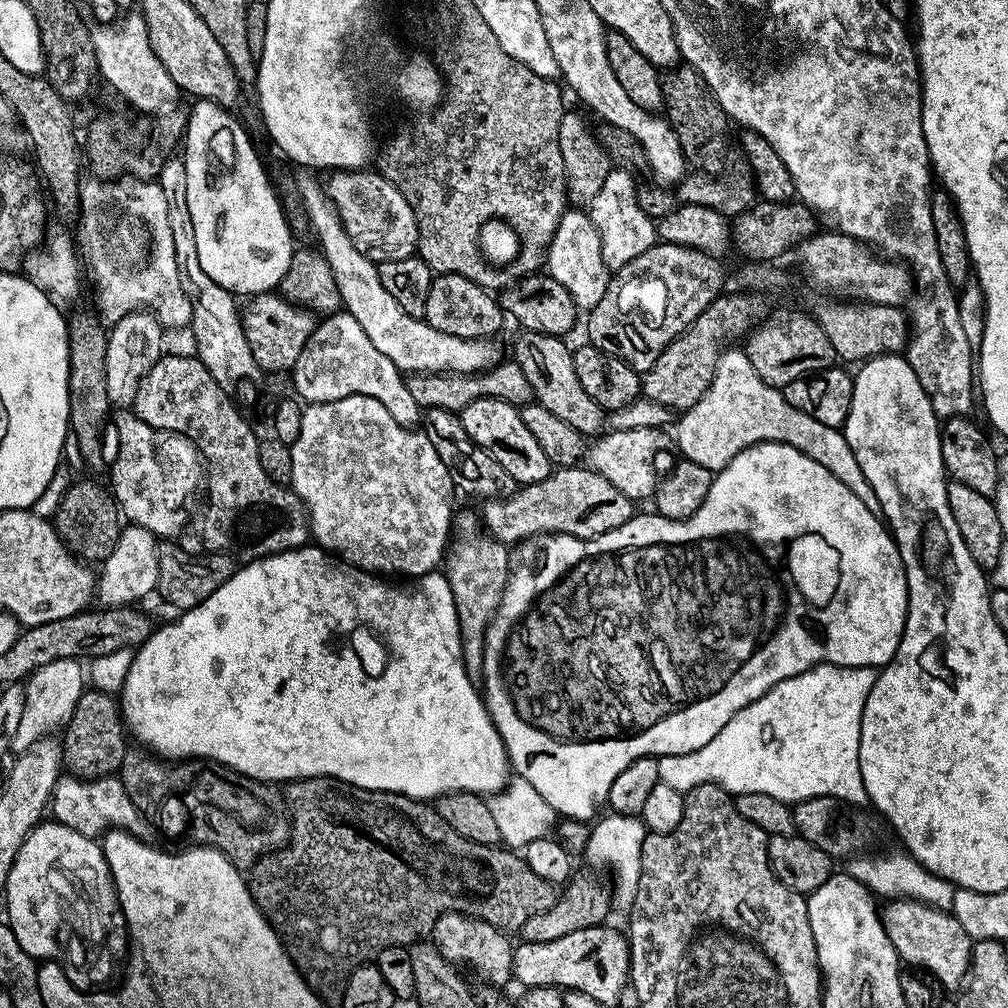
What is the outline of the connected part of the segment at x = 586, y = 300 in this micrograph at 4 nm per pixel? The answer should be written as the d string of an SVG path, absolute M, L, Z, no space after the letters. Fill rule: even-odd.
M565 211L563 218L558 222L558 230L554 230L554 238L548 247L546 272L554 279L567 283L570 298L574 298L577 309L590 310L598 306L598 302L602 302L602 294L606 294L608 289L610 269L602 258L600 235L587 211Z

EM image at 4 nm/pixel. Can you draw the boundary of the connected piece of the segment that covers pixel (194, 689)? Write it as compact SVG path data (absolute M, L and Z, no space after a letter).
M305 546L295 548L289 552L279 552L273 556L264 556L261 560L247 561L243 566L237 567L233 574L206 602L198 606L181 611L177 620L172 620L169 624L164 624L153 631L152 637L147 642L135 649L132 656L132 665L126 674L124 686L118 693L118 703L122 709L122 715L126 721L130 732L137 736L139 743L145 749L151 750L157 757L167 758L172 762L179 762L185 758L199 758L201 760L215 760L218 764L225 764L227 768L233 768L236 772L241 772L243 776L249 776L255 780L266 780L269 782L291 782L294 780L309 780L315 776L333 776L336 780L341 780L347 784L353 784L366 790L378 790L379 792L393 792L408 796L411 800L422 800L425 802L435 801L437 798L447 796L449 792L474 792L477 794L493 794L500 792L509 783L510 765L508 763L508 751L504 749L502 738L494 726L494 722L488 713L488 707L484 705L484 698L481 689L470 682L466 674L466 666L462 658L462 638L460 637L460 627L458 626L458 614L456 613L456 603L452 593L452 584L448 581L447 575L443 571L437 570L428 572L425 576L415 577L411 582L392 582L396 584L388 585L387 579L371 572L364 572L361 568L356 568L352 564L341 560L339 556L324 551L319 546Z

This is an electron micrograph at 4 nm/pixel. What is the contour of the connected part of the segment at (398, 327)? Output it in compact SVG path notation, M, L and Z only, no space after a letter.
M300 170L297 173L294 179L299 203L308 216L311 233L316 234L319 252L333 271L342 305L351 316L358 318L358 326L366 330L366 338L374 342L374 347L386 354L386 358L390 358L390 362L394 362L394 366L404 374L476 373L476 364L484 364L484 343L465 344L460 338L434 330L427 320L403 308L390 295L390 290L386 290L381 269L366 258L354 242L350 242L350 234L346 234L346 226L342 226L342 218L321 181L319 184L311 171Z

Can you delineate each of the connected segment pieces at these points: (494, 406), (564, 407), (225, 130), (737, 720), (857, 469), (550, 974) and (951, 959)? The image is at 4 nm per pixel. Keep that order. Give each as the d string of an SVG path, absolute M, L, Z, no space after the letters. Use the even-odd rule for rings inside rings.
M482 396L458 413L460 428L465 437L477 444L482 450L486 450L499 462L513 478L517 485L533 484L542 482L554 471L554 465L542 452L542 446L538 446L534 434L530 434L529 427L522 422L520 408L498 397Z
M521 331L514 342L513 361L521 366L535 401L547 408L557 418L567 422L586 438L599 435L606 424L605 411L598 406L582 387L573 366L573 351L565 339L542 335L537 332Z
M197 99L193 104L193 108L188 112L188 124L186 126L186 132L184 137L184 147L186 150L182 153L182 159L186 168L187 177L187 189L186 189L186 201L188 203L188 211L194 224L194 233L196 237L196 247L198 251L198 259L200 265L206 275L214 280L218 286L222 286L226 291L231 294L242 298L260 295L264 292L275 291L290 266L291 256L293 256L296 249L296 243L293 242L294 233L290 229L287 215L281 202L279 193L275 188L275 185L270 184L269 178L266 176L266 172L258 160L258 156L252 146L252 142L249 136L242 131L239 122L232 116L234 115L229 109L221 107L220 104L214 103L212 100Z
M816 664L802 674L778 682L750 706L738 710L706 746L681 756L658 759L660 783L686 793L699 784L717 784L733 794L770 794L795 806L815 796L833 796L853 806L869 803L860 769L860 723L862 710L878 675L875 668L847 668L837 664Z
M740 346L729 347L720 355L706 394L702 394L694 406L679 413L674 424L674 444L680 447L679 455L690 462L698 462L698 466L706 466L706 470L715 474L739 452L755 444L778 442L794 446L805 461L826 466L826 470L830 470L854 498L861 500L862 506L879 513L878 498L870 482L866 482L866 474L862 474L862 466L858 466L858 458L854 458L854 450L850 450L850 442L846 442L843 431L826 426L818 422L818 418L810 418L810 414L802 414L802 410L790 406L781 389L758 378L758 370L750 366L747 351L736 347Z
M608 927L574 930L574 934L565 934L563 938L554 938L554 942L517 943L512 950L512 976L514 980L524 984L525 989L555 986L561 990L590 994L590 998L602 1002L605 1006L618 1003L624 988L626 992L630 984L630 953L627 935L621 929L619 932L616 928Z
M893 899L882 908L884 929L894 946L897 956L905 965L925 968L946 990L959 989L965 983L971 966L971 936L962 930L962 922L943 908L929 908L917 900Z

